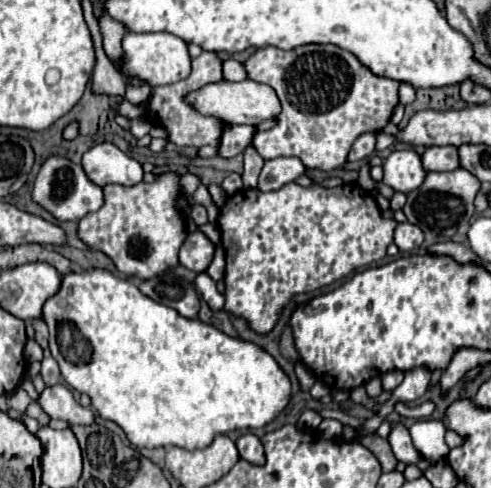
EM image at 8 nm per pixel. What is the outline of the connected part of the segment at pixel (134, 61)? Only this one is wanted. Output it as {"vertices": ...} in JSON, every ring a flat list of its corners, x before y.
{"vertices":[[127,33,123,39,125,65,123,75,139,77,151,87,177,83,191,73,191,55,187,43,171,33]]}

